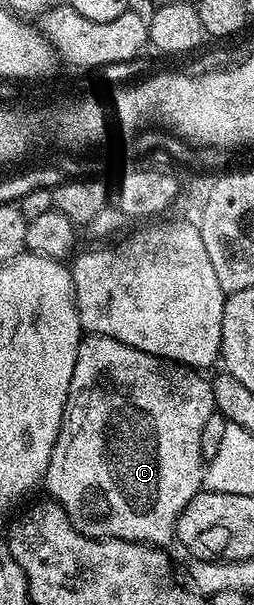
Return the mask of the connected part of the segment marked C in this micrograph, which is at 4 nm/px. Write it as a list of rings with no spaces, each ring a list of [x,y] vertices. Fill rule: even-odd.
[[[88,334],[81,339],[78,358],[74,362],[74,378],[70,378],[70,390],[62,426],[54,450],[50,454],[50,466],[42,481],[43,487],[48,487],[48,492],[52,495],[49,497],[55,503],[62,505],[79,532],[95,540],[133,540],[139,544],[157,546],[168,546],[168,543],[173,543],[177,518],[182,514],[184,507],[195,498],[197,492],[201,491],[204,483],[206,461],[202,454],[202,430],[216,411],[211,383],[200,376],[203,375],[199,371],[171,360],[163,360],[161,356],[143,352],[134,346],[126,346],[109,336]]]

